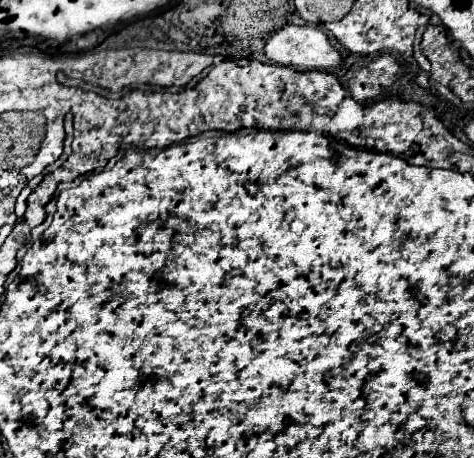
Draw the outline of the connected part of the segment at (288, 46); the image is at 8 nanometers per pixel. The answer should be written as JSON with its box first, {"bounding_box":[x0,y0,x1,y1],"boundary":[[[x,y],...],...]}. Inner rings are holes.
{"bounding_box":[264,26,340,70],"boundary":[[[284,26],[266,42],[264,54],[280,66],[294,66],[300,70],[324,70],[340,64],[340,54],[328,42],[328,36],[314,26]]]}

